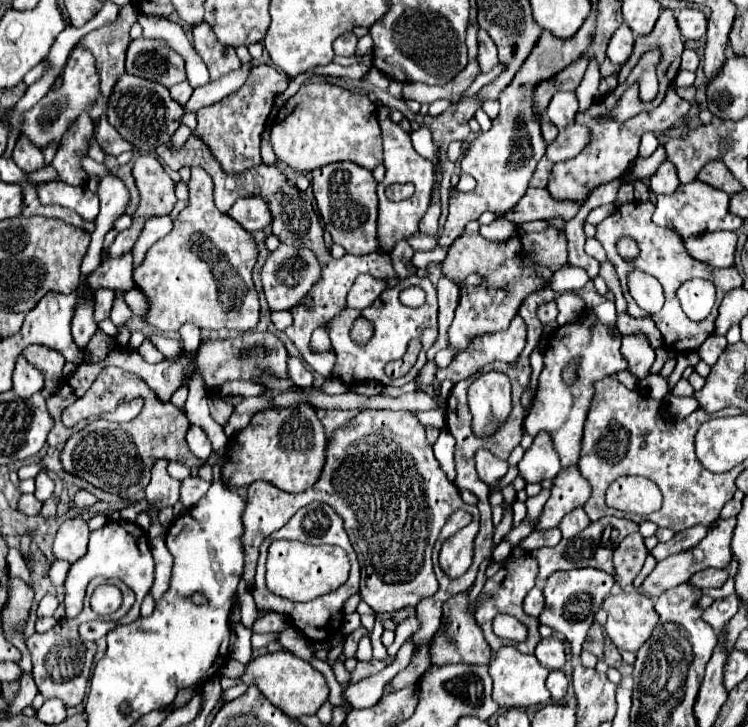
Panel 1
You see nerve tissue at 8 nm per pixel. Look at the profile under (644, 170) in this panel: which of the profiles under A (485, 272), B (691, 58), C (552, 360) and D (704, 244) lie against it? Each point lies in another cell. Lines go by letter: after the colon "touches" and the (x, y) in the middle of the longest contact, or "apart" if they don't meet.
A: apart
B: apart
C: apart
D: apart

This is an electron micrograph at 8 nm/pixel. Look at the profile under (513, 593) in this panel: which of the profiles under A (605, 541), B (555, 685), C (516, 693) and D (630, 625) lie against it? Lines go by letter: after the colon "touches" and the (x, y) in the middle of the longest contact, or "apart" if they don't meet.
A: touches (537, 566)
B: apart
C: touches (515, 648)
D: apart

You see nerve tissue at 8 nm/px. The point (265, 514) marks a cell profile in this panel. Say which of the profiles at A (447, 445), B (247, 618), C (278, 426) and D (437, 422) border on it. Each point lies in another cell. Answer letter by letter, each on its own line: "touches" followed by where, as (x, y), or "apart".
A: touches (440, 466)
B: touches (245, 582)
C: touches (304, 490)
D: touches (417, 420)

